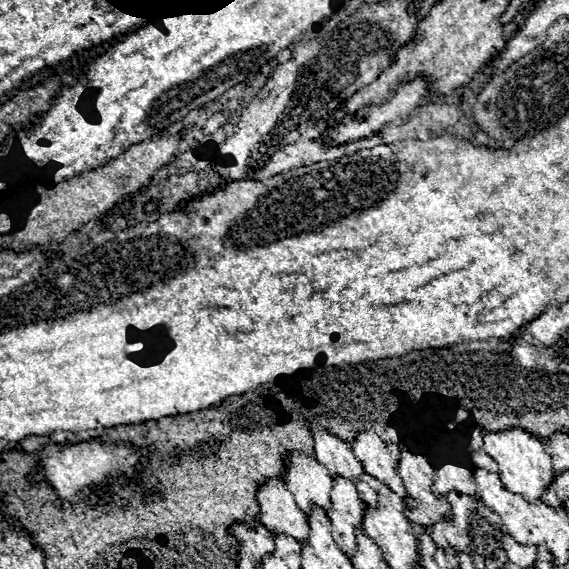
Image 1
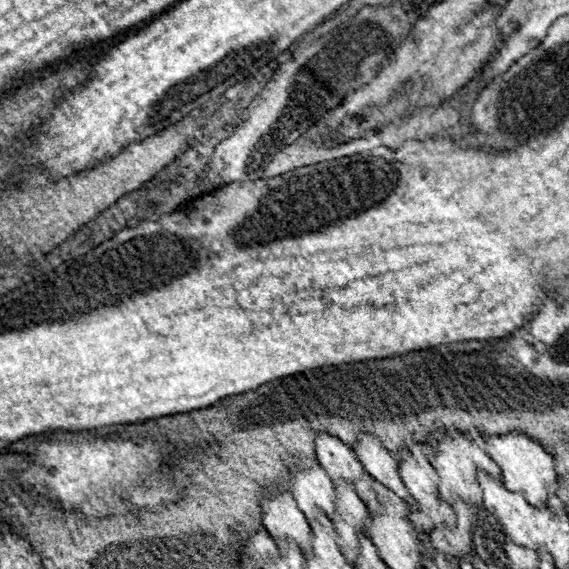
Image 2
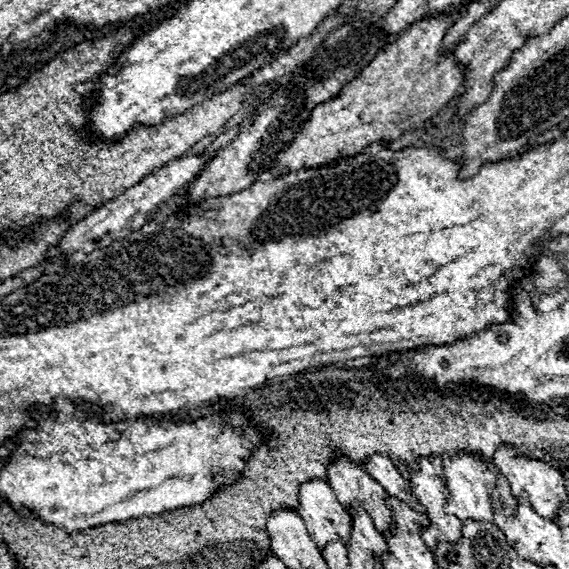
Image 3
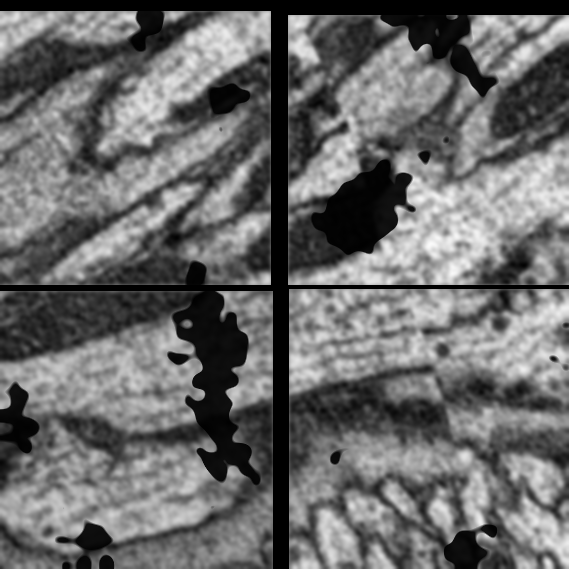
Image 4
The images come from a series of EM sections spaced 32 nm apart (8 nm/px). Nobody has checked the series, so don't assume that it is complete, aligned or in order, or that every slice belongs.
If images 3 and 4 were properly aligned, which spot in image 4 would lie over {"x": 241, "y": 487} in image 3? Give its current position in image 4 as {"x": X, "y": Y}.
{"x": 236, "y": 510}

